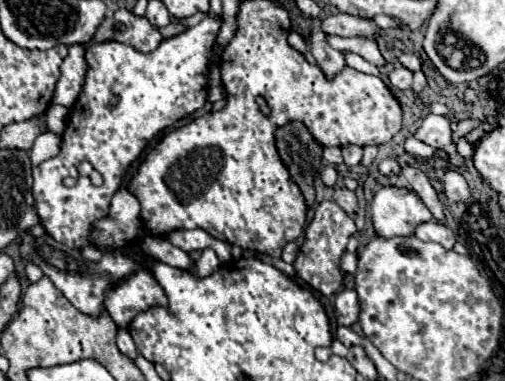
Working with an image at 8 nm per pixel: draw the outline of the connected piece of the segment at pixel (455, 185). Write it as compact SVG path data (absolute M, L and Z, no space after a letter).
M445 171L441 183L443 183L443 195L451 203L465 203L471 195L469 185L459 171Z

